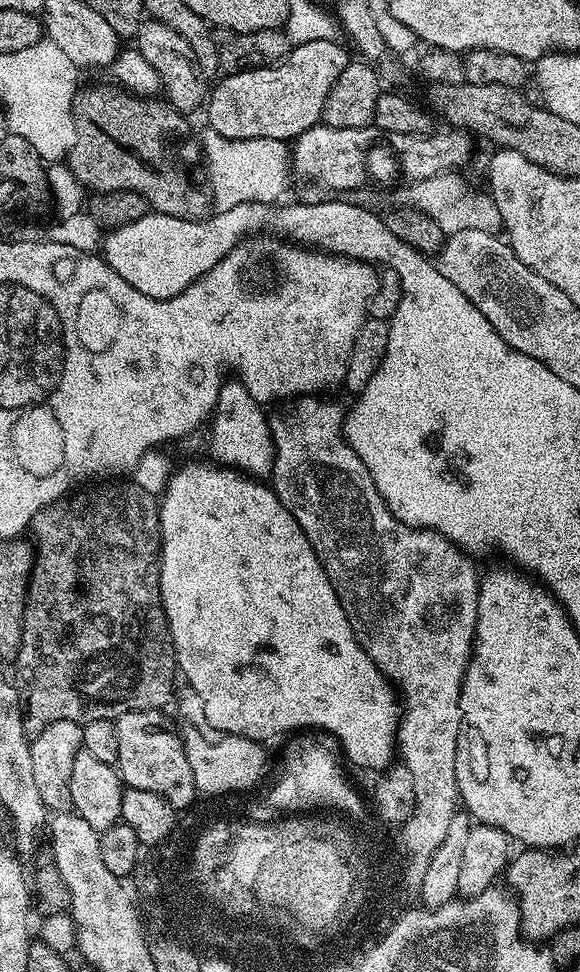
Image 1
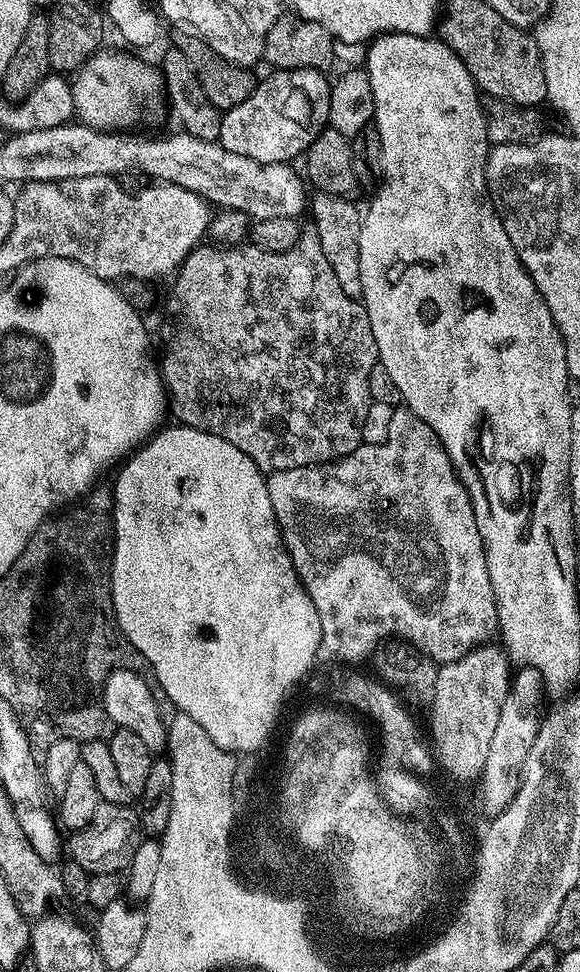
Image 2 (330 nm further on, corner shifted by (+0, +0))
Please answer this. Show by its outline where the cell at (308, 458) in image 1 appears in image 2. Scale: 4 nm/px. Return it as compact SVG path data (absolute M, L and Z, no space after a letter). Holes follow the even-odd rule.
M401 410L393 414L392 421L388 424L388 437L377 448L372 444L364 444L361 448L354 449L349 456L343 456L331 462L309 463L309 468L280 468L277 472L269 471L266 476L270 490L270 506L274 506L274 518L280 528L280 537L284 539L284 547L288 549L294 570L314 602L314 610L323 616L327 647L335 651L335 655L358 657L368 651L376 637L400 631L404 636L416 640L420 647L435 653L441 652L446 658L467 651L468 645L479 640L484 634L484 624L493 627L496 603L490 586L490 574L486 570L482 534L478 534L478 522L474 518L472 503L438 434L434 434L434 430L430 430L430 426L422 422L422 418L407 410Z

